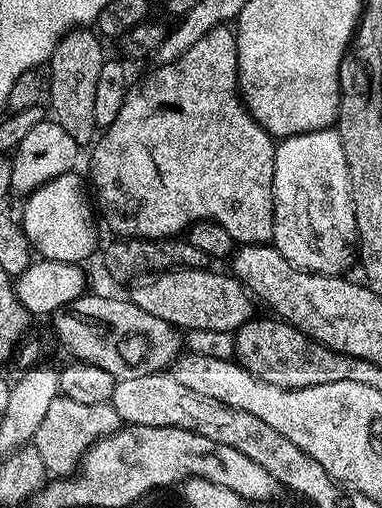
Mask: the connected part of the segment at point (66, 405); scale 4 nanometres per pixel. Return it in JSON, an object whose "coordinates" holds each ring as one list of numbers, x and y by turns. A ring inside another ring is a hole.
{"coordinates":[[59,394,56,401,52,401,48,413,44,416,44,421,40,421,40,429,36,429,34,434,33,446,40,453,40,457,44,461,47,472,54,477,65,477,73,475,78,470,79,463,86,455,86,450,101,439,111,435,112,432,118,430,120,420,116,409,111,407,109,403,101,403,100,405,83,405,80,401,72,401,68,397]]}

